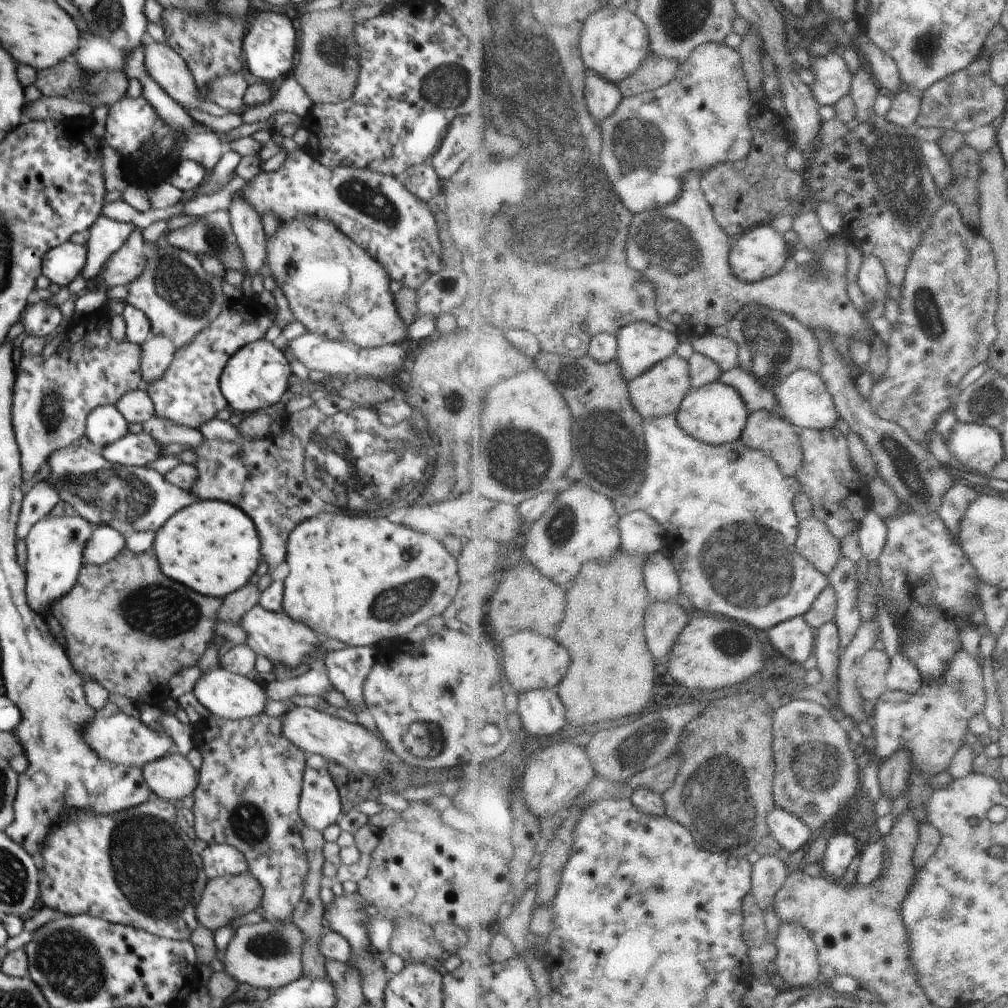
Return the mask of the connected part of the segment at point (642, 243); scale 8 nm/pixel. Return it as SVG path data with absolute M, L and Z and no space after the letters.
M699 170L686 173L680 198L668 206L652 209L650 212L644 211L644 214L638 213L629 236L629 261L634 268L646 273L656 284L661 318L671 320L676 326L682 326L687 322L692 327L702 320L706 322L712 318L711 330L713 330L714 326L722 326L722 324L728 326L751 304L761 304L794 315L794 318L812 330L828 331L839 340L850 342L852 339L858 339L870 344L874 342L877 335L874 326L858 310L858 306L854 304L854 300L850 298L850 292L848 292L850 258L848 258L848 248L846 248L848 240L842 232L836 235L835 244L823 260L824 270L818 271L811 262L810 264L798 264L796 258L790 257L785 268L777 275L757 283L742 282L742 279L734 274L731 263L735 239L718 222L717 214L703 189L703 175L704 172Z

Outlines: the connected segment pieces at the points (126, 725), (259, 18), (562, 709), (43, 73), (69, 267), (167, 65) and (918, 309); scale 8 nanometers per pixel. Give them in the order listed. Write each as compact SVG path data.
M97 712L85 726L83 737L102 760L128 765L131 769L140 769L147 763L157 761L177 750L174 739L169 734L154 730L152 727L146 726L140 718L121 712L109 718L105 718L100 712Z
M260 11L249 18L249 25L243 36L243 52L249 71L256 78L271 84L280 76L291 75L294 72L294 50L296 29L290 17L278 12Z
M559 687L524 693L517 697L514 707L523 716L524 736L554 736L568 728L567 706Z
M75 60L62 61L52 69L37 71L35 85L47 97L64 97L72 101L90 103L93 108L111 107L125 97L129 87L129 78L124 71L102 69L98 72L84 70Z
M68 240L45 254L42 272L52 283L68 287L83 272L86 259L86 244L75 244Z
M147 38L143 44L145 52L145 65L148 74L173 98L180 106L187 111L197 110L217 117L224 116L228 111L216 103L213 103L208 96L203 97L196 81L186 64L186 61L172 47Z
M948 202L946 206L941 206L938 214L933 219L931 228L926 233L920 233L922 242L914 253L913 262L909 268L909 276L906 279L905 287L902 290L902 301L900 304L900 319L895 324L892 331L892 338L888 344L889 368L880 382L874 384L871 392L871 404L875 412L882 418L889 421L896 421L901 424L914 438L916 445L925 445L929 440L929 433L935 430L936 420L942 412L946 412L952 404L955 404L957 397L960 396L959 384L964 375L970 372L975 366L983 363L989 357L990 347L994 344L997 337L995 325L995 313L998 307L999 298L999 272L995 265L995 254L991 244L977 230L971 228L964 221L960 208L954 202Z

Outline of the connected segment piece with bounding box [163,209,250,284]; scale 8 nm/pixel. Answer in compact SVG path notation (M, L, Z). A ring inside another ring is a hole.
M219 209L215 212L207 213L199 217L195 222L176 230L171 230L165 235L163 241L170 243L177 249L192 253L194 257L196 255L208 255L218 259L225 266L226 272L229 270L241 272L244 280L250 284L250 278L248 278L243 259L243 252L231 227L231 220L227 210Z

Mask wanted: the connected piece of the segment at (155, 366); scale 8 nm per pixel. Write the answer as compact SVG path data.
M164 334L150 336L141 346L141 377L147 383L156 382L165 375L177 348Z

